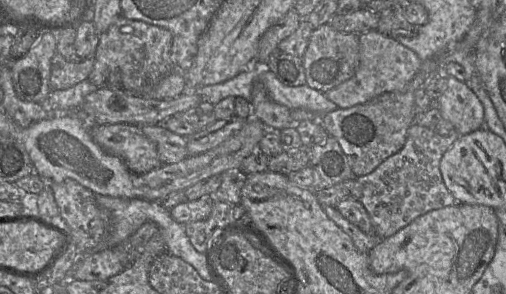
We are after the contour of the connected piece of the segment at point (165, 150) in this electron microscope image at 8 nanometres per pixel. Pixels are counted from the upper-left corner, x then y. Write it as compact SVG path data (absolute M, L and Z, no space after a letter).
M157 124L141 126L143 134L155 145L161 164L171 164L188 157L187 137L178 135Z

